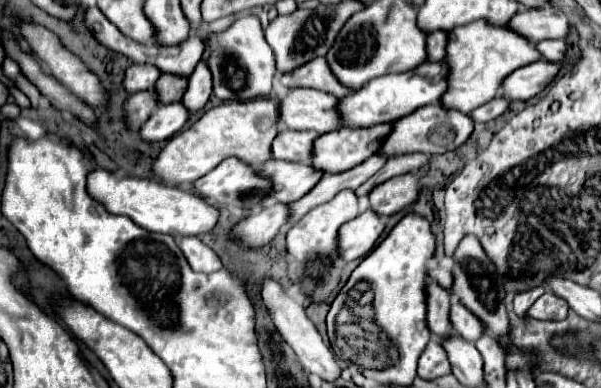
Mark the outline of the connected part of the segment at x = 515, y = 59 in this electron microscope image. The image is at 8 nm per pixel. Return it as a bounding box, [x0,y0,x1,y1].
[438,21,540,113]

